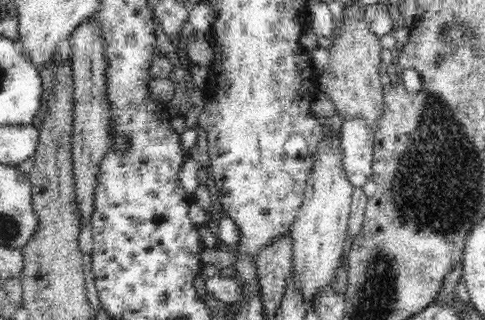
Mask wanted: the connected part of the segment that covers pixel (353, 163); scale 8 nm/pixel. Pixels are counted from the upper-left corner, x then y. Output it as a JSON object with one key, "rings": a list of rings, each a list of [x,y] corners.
{"rings":[[[359,117],[346,119],[341,127],[341,151],[343,169],[353,189],[363,187],[371,179],[373,168],[373,133],[369,125]]]}

